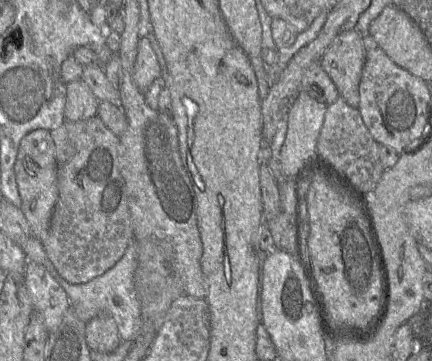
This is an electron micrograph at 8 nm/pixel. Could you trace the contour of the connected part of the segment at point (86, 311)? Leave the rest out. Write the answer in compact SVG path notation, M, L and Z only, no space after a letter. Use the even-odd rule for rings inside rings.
M30 236L23 244L19 245L28 261L36 262L44 266L48 272L66 291L72 310L75 315L85 324L97 315L109 314L117 324L118 334L121 342L135 341L143 332L143 321L141 317L141 305L137 298L134 283L134 275L138 266L138 253L135 241L131 242L123 257L108 271L97 276L87 283L71 284L64 280L55 270L49 260L44 247L39 239Z

